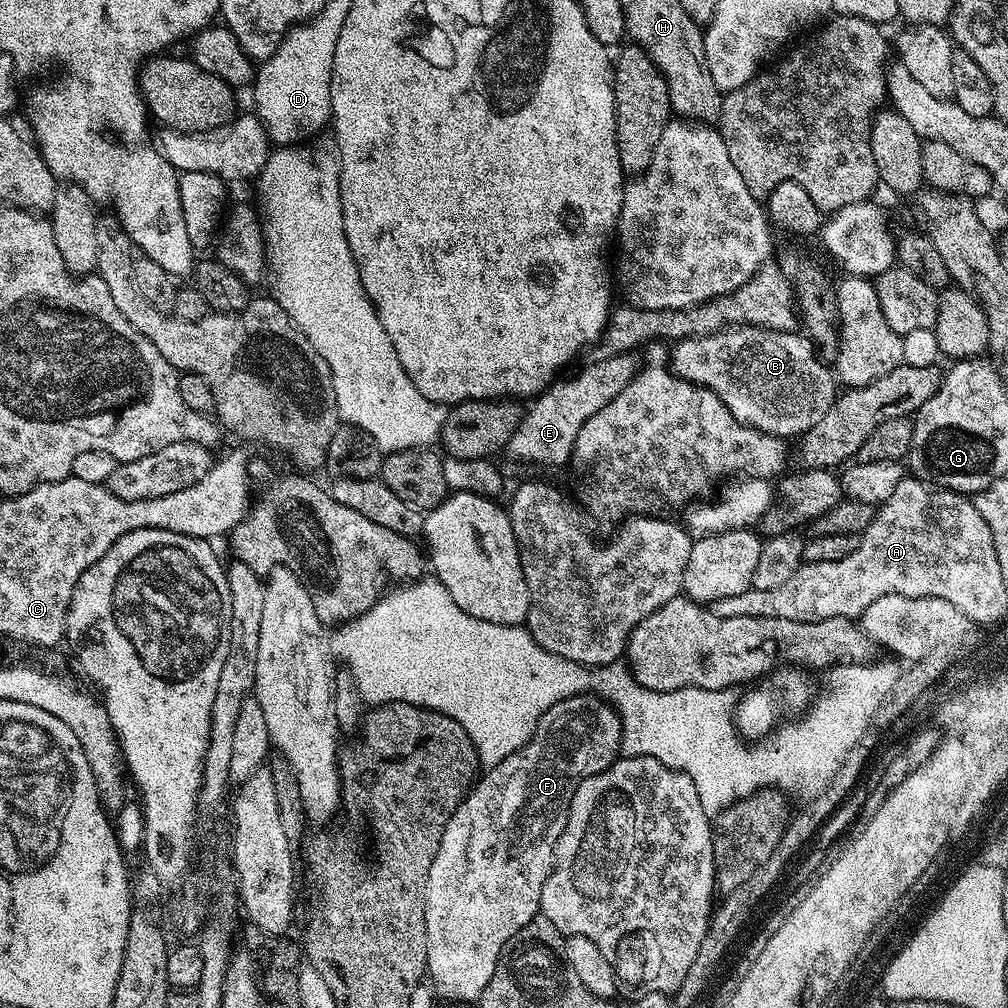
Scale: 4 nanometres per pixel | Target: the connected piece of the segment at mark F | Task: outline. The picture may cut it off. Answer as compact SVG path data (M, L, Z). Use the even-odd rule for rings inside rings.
M595 694L566 698L562 702L550 706L550 710L546 710L546 714L542 714L542 718L527 744L523 744L514 754L502 758L502 762L487 769L477 779L474 787L458 806L458 810L454 810L450 822L446 822L446 830L442 834L438 854L434 854L434 866L430 866L430 874L426 878L426 906L424 907L426 914L426 962L428 963L426 976L435 995L441 1001L443 999L479 1001L482 990L486 990L486 982L490 982L490 978L494 974L494 966L498 966L498 958L502 954L506 942L510 942L510 938L514 938L514 934L518 934L518 930L522 930L522 926L537 919L540 912L542 886L546 886L546 878L552 873L556 843L560 835L564 833L570 802L574 798L574 790L578 790L578 786L587 776L593 776L606 770L618 759L622 752L620 739L623 733L624 728L620 725L620 716L607 700Z

